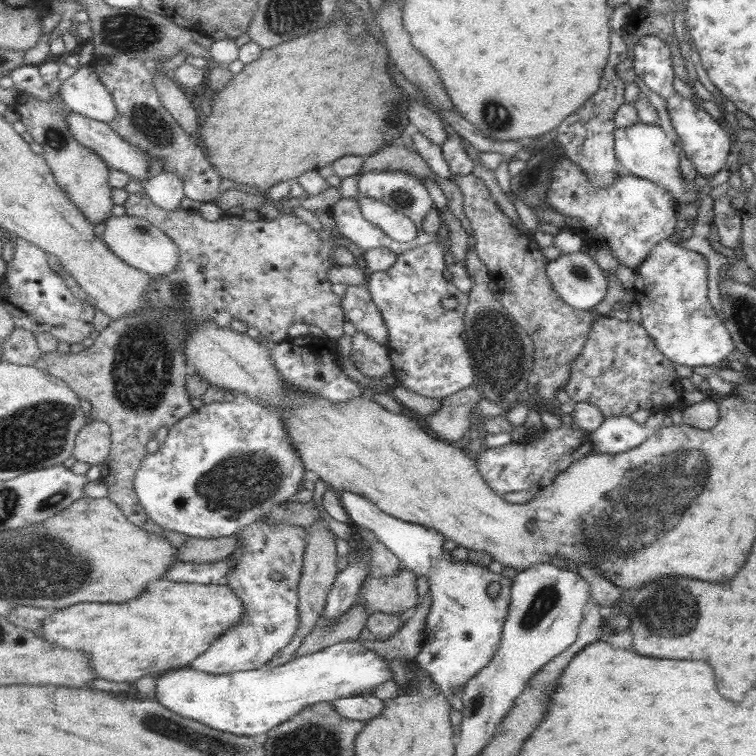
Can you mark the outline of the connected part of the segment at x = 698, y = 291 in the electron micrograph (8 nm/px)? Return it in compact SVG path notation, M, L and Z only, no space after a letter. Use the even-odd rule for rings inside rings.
M664 239L642 265L633 269L633 299L641 308L641 325L670 362L692 368L712 364L720 368L720 362L734 350L735 344L708 301L708 260L680 245L677 239Z

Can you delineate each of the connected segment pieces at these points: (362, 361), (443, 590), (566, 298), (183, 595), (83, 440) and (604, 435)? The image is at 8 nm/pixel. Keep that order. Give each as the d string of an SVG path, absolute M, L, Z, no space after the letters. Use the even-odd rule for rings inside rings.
M360 330L354 336L353 359L364 374L384 379L394 372L393 355L389 347Z
M342 491L340 495L356 525L373 530L407 567L419 577L428 578L432 609L428 616L424 650L416 662L433 676L447 695L454 694L456 690L464 692L468 682L494 661L512 601L512 581L492 573L486 566L452 559L451 551L444 550L447 538L441 530L396 518L363 494ZM492 582L501 584L496 598L488 595L488 586Z
M586 249L573 254L563 254L555 261L550 261L545 269L547 279L558 296L566 303L577 309L591 309L602 302L607 293L608 282L599 273L597 263L586 253Z
M162 578L152 582L141 598L121 604L90 602L64 609L54 610L44 621L42 636L53 646L68 650L84 651L92 658L99 678L114 682L133 682L151 674L155 677L172 670L188 669L198 661L207 650L226 635L232 627L242 623L246 606L232 585L211 585L195 582L176 582Z
M94 420L78 435L75 458L91 465L104 465L112 452L112 437L113 430L109 422Z
M612 415L605 417L603 423L590 433L590 438L595 442L596 452L618 454L642 444L649 432L632 417Z

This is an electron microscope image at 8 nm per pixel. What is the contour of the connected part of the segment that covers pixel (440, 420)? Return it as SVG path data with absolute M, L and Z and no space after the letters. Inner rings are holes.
M470 386L468 389L454 394L452 398L444 398L444 400L441 400L443 402L442 408L436 414L427 416L426 420L440 438L462 446L468 440L467 432L473 428L469 408L476 406L477 402L481 399L484 399L482 392L478 392L474 387Z

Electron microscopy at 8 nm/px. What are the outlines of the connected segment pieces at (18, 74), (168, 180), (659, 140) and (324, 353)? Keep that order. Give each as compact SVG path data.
M24 65L12 71L14 88L21 93L31 94L38 100L53 100L54 92L48 85L39 65Z
M163 171L150 182L137 180L145 190L145 195L152 198L158 206L166 210L178 210L187 197L186 181L175 172Z
M637 123L629 128L616 128L614 134L614 151L618 164L624 169L625 172L632 173L636 178L641 178L648 182L658 184L673 201L673 210L677 212L682 206L689 202L696 202L699 191L695 190L694 180L687 184L680 172L680 154L679 148L676 147L670 138L666 136L664 130L659 126L648 125L644 123Z
M310 334L307 337L288 337L287 341L277 344L272 353L273 359L277 361L278 370L281 370L281 375L289 384L309 394L320 394L320 397L328 398L334 403L348 403L366 393L363 386L350 378L342 368L341 362L338 361L338 347L329 339Z

